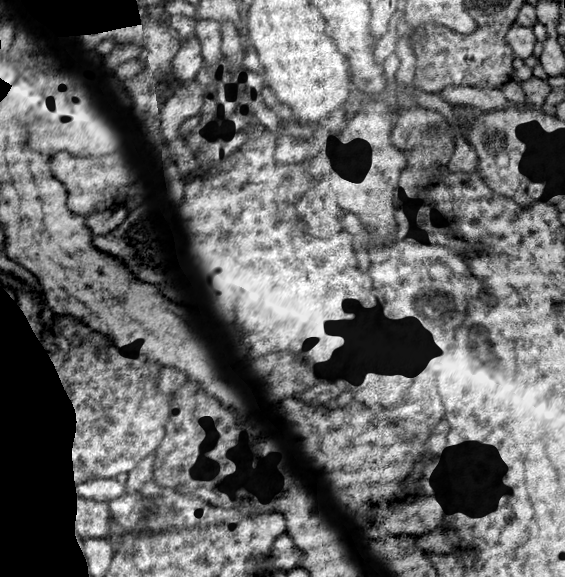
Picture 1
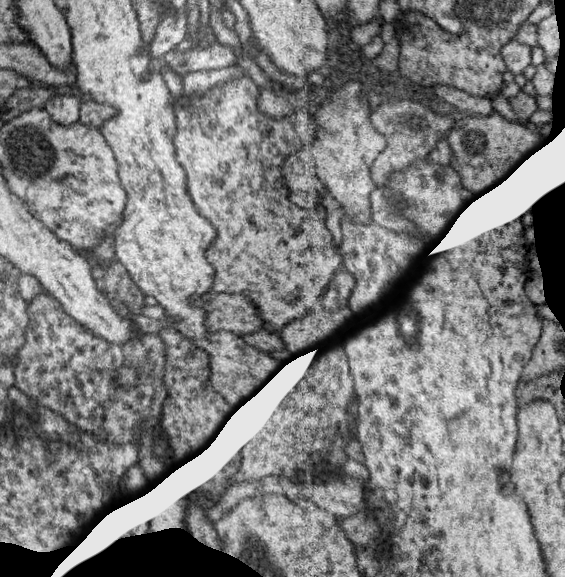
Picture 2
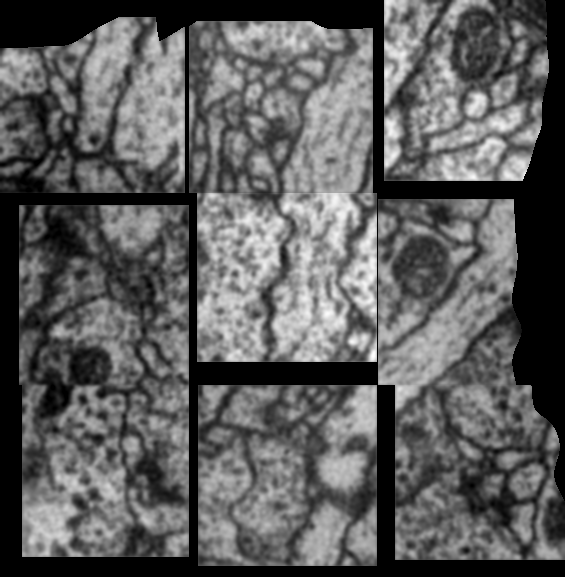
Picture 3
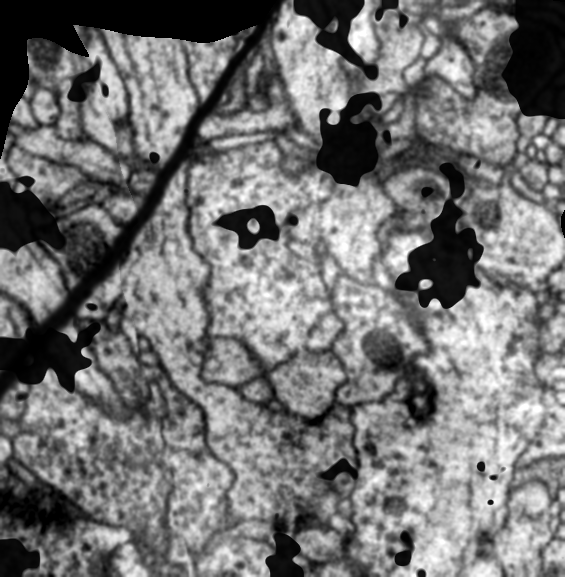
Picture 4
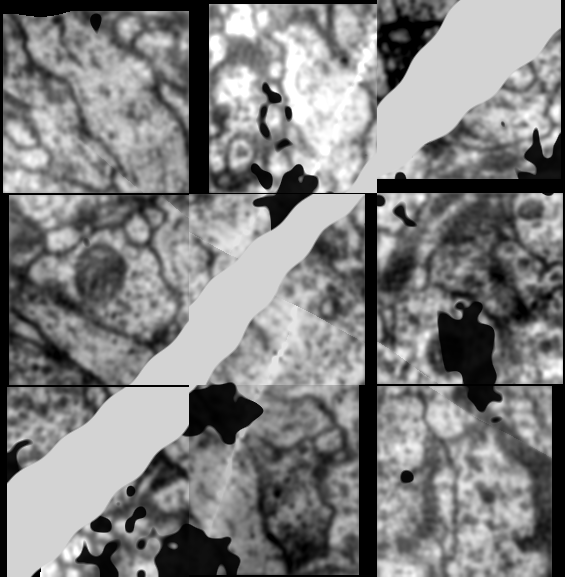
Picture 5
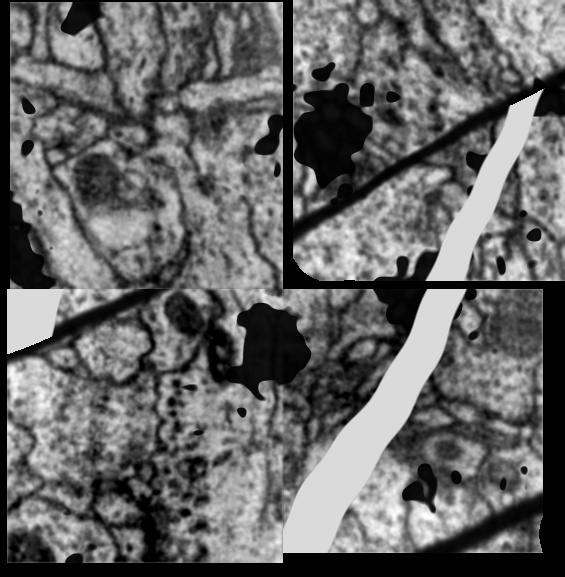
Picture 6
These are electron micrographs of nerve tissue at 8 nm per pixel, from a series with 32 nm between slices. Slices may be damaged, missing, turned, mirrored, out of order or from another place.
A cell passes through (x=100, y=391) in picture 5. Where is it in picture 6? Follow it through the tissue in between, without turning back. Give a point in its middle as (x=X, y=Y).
(x=368, y=12)

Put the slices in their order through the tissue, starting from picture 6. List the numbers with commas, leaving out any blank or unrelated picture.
6, 4, 2, 1, 3, 5

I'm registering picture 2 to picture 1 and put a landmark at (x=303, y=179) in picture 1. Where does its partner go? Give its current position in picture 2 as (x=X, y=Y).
(x=284, y=139)

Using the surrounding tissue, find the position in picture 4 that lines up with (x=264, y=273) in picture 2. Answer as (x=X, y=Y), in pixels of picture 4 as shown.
(x=255, y=316)

